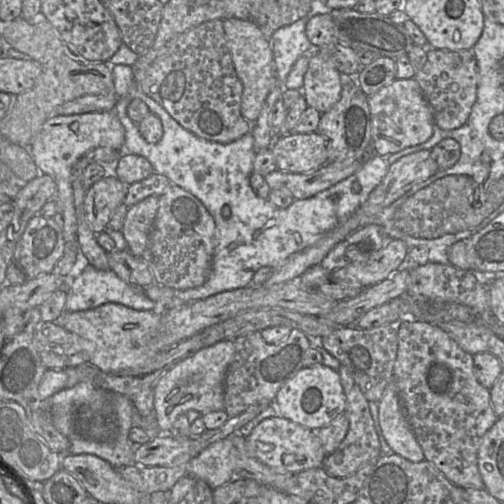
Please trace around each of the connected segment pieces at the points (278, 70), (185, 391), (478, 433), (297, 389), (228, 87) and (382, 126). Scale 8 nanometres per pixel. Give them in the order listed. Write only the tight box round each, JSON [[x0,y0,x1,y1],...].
[[270,17,313,85],[153,340,234,433],[393,318,498,489],[275,363,346,430],[138,20,253,144],[368,78,433,156]]

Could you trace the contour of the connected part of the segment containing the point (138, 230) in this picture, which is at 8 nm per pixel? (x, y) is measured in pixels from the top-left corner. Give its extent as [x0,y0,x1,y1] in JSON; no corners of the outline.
[122,196,159,257]

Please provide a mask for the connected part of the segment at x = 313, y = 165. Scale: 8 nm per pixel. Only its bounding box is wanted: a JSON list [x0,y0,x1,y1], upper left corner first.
[271,132,328,173]

